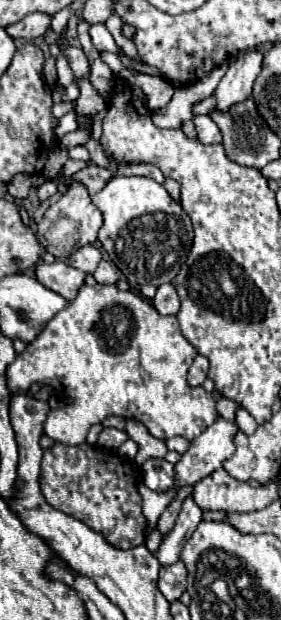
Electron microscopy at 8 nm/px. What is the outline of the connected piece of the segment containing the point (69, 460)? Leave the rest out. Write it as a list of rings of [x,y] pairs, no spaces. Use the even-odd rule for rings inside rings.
[[[56,443],[52,449],[44,451],[40,487],[46,501],[84,521],[88,527],[96,529],[106,537],[108,543],[120,549],[132,549],[142,545],[144,539],[144,515],[140,493],[136,491],[138,471],[122,457],[112,451],[104,451],[94,445],[62,445]]]

